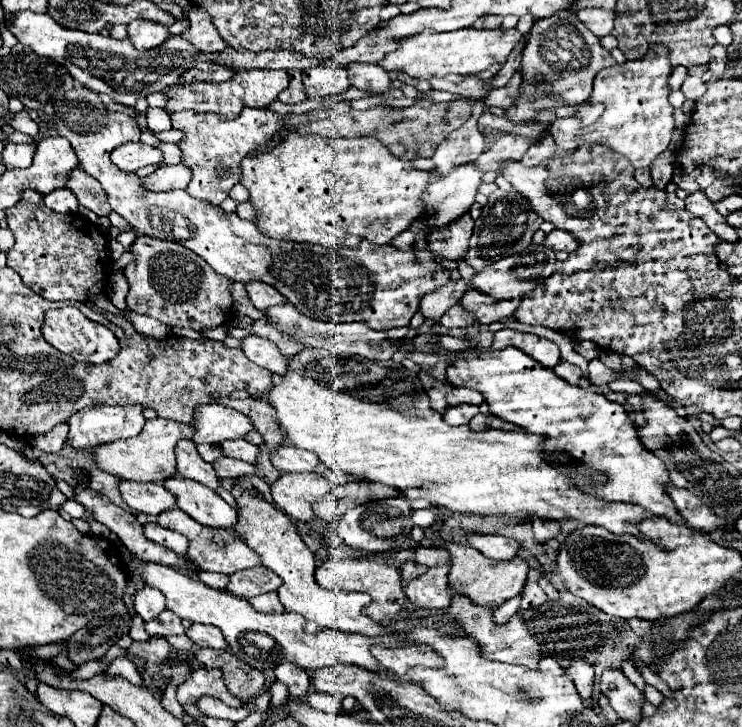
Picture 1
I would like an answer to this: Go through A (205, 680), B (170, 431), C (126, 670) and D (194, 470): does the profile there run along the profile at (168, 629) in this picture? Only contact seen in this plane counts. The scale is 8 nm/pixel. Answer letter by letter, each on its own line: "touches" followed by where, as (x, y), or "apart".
A: apart
B: apart
C: apart
D: apart

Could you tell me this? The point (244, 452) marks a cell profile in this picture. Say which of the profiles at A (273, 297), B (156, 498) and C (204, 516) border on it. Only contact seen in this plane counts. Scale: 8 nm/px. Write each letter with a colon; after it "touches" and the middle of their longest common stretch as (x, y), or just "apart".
A: apart
B: apart
C: apart

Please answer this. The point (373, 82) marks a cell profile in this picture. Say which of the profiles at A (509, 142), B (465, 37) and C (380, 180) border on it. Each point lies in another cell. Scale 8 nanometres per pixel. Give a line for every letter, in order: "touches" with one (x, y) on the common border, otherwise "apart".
A: apart
B: touches (383, 68)
C: apart

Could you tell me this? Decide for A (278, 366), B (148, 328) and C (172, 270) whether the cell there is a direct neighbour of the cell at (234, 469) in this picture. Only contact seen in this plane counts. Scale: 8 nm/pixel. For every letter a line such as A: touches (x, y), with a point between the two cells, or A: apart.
A: apart
B: apart
C: apart

